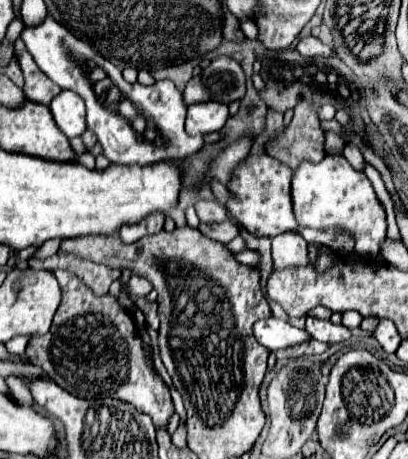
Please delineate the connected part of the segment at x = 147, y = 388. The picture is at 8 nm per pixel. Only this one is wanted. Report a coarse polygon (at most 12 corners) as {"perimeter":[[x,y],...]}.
{"perimeter":[[56,270],[62,302],[26,358],[80,398],[174,414],[132,314]]}

